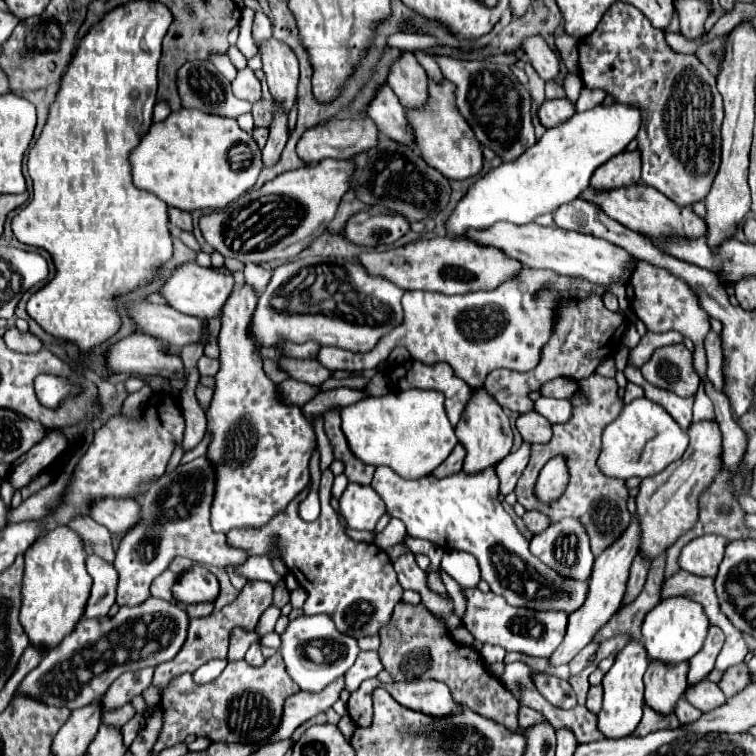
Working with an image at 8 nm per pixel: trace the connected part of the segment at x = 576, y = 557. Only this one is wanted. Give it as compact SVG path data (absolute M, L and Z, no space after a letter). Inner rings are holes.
M562 519L556 525L542 531L540 535L532 537L530 551L538 559L542 559L542 563L546 563L548 567L554 567L554 571L558 571L560 575L566 575L568 579L590 579L590 571L592 571L592 565L594 565L594 555L590 551L588 535L576 519Z

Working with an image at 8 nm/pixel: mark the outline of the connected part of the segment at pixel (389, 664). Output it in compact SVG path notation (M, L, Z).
M400 601L392 613L392 619L388 625L380 629L382 645L378 649L378 655L382 659L384 669L392 675L394 681L414 681L414 679L436 679L450 687L452 697L458 705L468 707L476 711L482 717L488 717L496 723L502 723L504 727L510 727L510 731L518 731L518 701L514 695L502 685L502 681L486 669L482 657L474 647L456 643L450 637L450 631L438 623L438 615L430 615L426 607L412 605Z

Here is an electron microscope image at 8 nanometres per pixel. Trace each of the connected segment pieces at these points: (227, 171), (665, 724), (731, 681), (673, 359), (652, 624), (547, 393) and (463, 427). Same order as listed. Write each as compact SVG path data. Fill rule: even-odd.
M180 109L170 113L164 121L150 125L138 147L130 151L130 167L134 185L156 193L170 207L182 211L222 209L256 183L262 169L262 153L254 137L240 129L236 119L198 109ZM240 141L252 149L252 165L244 171L234 171L228 165L228 149Z
M644 705L644 717L640 721L640 725L630 733L630 735L648 735L648 733L654 733L654 731L660 731L660 729L680 729L684 725L678 723L678 717L674 713L670 715L658 715L658 711L654 711L652 707L646 707Z
M738 663L734 667L728 667L722 675L722 679L718 681L718 687L722 689L722 693L726 697L732 697L734 693L742 691L746 685L750 683L750 677L748 677L748 667L746 663Z
M682 345L660 347L642 365L642 375L656 387L674 391L680 397L690 397L700 385L700 377L692 367L692 353Z
M670 597L658 601L658 605L646 615L642 623L642 643L650 659L662 663L680 663L692 659L700 651L706 637L706 629L708 617L704 615L700 603L694 603L686 597Z
M552 379L548 383L542 385L542 395L544 397L554 397L554 399L570 399L578 389L578 383L576 381L570 381L570 379Z
M484 387L474 389L474 395L470 395L470 403L466 403L466 411L462 411L462 419L456 425L456 437L466 447L466 459L462 467L466 473L476 473L490 465L496 465L510 453L512 429L508 417L502 407L498 407L498 403L486 395Z

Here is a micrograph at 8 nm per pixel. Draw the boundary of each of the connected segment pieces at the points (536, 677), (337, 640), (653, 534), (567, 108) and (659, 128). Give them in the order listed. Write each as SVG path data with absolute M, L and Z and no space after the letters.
M532 671L532 683L536 685L536 689L556 707L560 709L572 709L576 705L576 695L570 687L568 681L554 677L550 673L542 673L542 671Z
M300 615L292 619L286 631L280 635L280 655L286 663L286 671L298 683L302 691L322 691L326 683L342 677L356 661L360 649L354 639L336 631L334 621L328 615Z
M704 419L692 423L688 429L690 445L686 453L662 469L658 475L646 477L640 483L640 493L636 497L636 517L640 519L640 553L646 559L654 561L660 553L674 543L674 539L682 537L694 523L698 523L698 495L706 487L710 487L710 479L714 479L714 471L724 465L722 461L722 431L716 419Z
M568 99L544 101L538 109L538 117L544 127L556 127L556 125L564 123L566 119L570 119L570 115L574 115L574 113L576 113L576 107Z
M614 3L602 17L596 31L580 39L578 47L580 79L588 89L606 91L616 103L642 107L642 127L636 135L642 157L642 183L658 189L680 207L700 201L710 191L720 165L720 125L722 95L716 89L716 77L696 55L678 55L666 43L666 31L650 27L650 21L628 3Z

